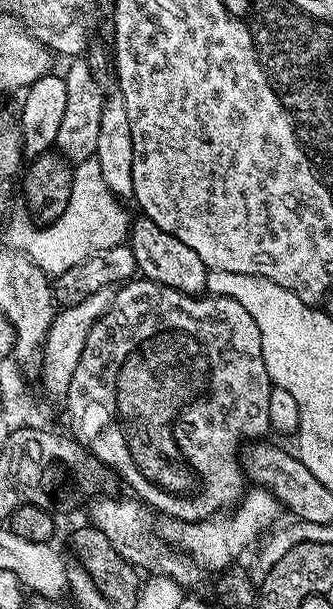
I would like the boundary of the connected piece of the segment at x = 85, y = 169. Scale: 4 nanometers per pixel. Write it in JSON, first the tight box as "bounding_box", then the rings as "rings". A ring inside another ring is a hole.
{"bounding_box":[24,161,131,276],"rings":[[[96,161],[80,163],[79,168],[74,169],[71,194],[73,200],[61,218],[37,228],[41,230],[29,230],[25,234],[24,252],[48,276],[67,272],[67,268],[75,268],[95,252],[122,245],[129,237],[131,214],[121,207],[124,205],[103,180]]]}

